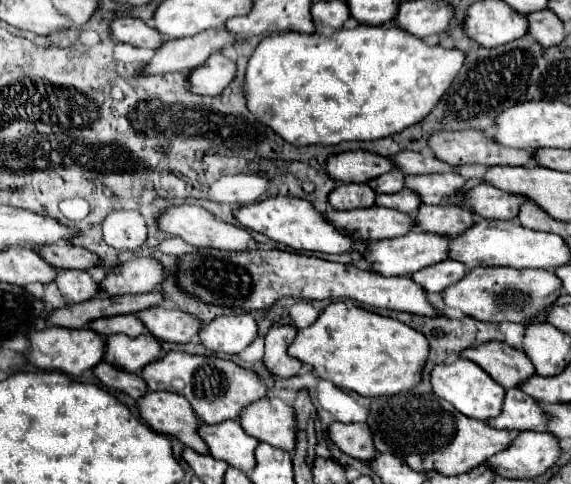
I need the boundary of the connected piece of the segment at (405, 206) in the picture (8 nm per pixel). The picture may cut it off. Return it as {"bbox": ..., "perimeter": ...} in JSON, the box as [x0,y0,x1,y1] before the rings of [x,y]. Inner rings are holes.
{"bbox":[376,188,422,216],"perimeter":[[[402,188],[398,194],[378,194],[376,204],[384,206],[384,208],[394,208],[394,210],[400,210],[400,212],[406,212],[406,214],[414,216],[418,212],[422,200],[410,188]]]}

